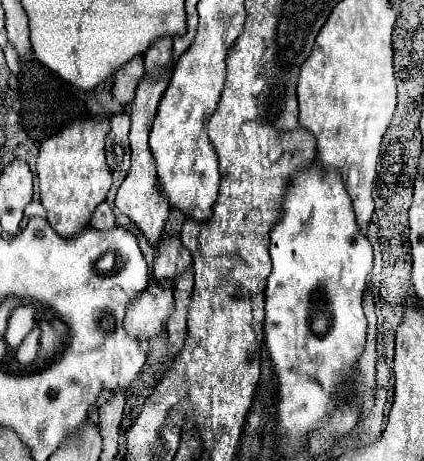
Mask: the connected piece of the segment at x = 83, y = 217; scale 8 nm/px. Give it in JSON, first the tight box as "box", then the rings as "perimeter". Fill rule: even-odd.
{"box":[36,114,112,238],"perimeter":[[[106,114],[86,120],[76,120],[48,138],[40,146],[36,172],[40,188],[40,204],[46,208],[48,222],[62,238],[74,238],[90,222],[92,212],[104,202],[112,176],[104,158],[104,138],[108,134]]]}

